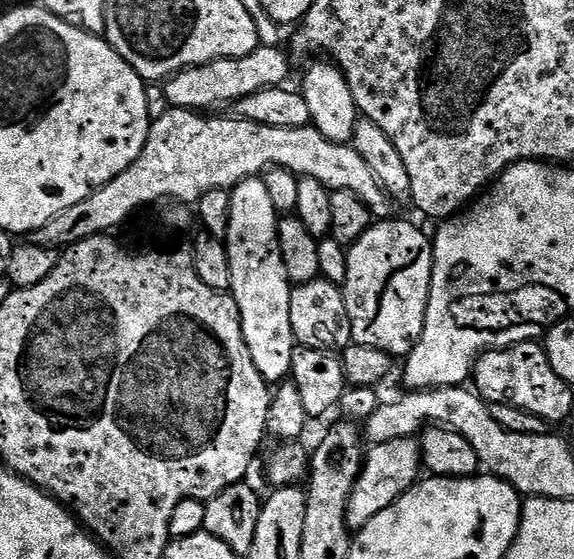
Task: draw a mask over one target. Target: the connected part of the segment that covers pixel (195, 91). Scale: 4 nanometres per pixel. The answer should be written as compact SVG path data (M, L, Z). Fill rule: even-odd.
M268 43L261 44L250 55L245 57L231 57L230 59L222 59L221 61L212 61L208 65L195 65L192 69L184 69L181 73L176 73L163 82L166 91L166 99L169 106L174 109L191 109L193 111L212 111L215 105L231 106L237 101L241 101L243 97L254 95L263 89L278 89L285 84L284 81L288 77L288 57L289 54L283 53L280 49Z

